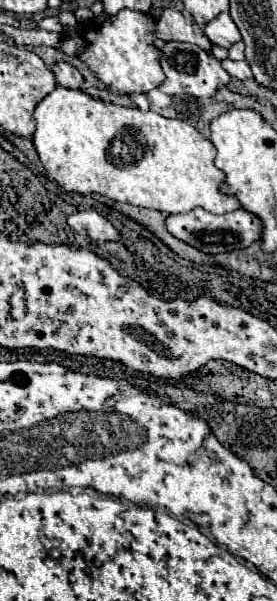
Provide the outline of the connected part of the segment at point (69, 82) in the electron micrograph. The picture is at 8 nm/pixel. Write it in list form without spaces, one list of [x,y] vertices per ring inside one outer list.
[[[56,63],[54,75],[56,75],[56,81],[58,81],[62,87],[80,89],[80,87],[84,85],[84,79],[82,79],[82,75],[78,73],[78,69],[72,67],[72,65],[68,65],[68,63]]]

